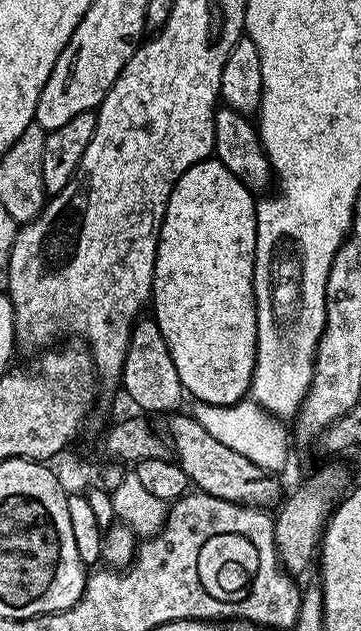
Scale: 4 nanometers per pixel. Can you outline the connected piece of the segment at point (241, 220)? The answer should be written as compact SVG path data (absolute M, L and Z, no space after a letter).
M216 158L200 160L188 168L171 190L161 223L153 271L151 316L166 339L184 391L190 397L193 395L194 401L232 405L246 399L257 361L257 299L253 293L256 249L254 193Z

